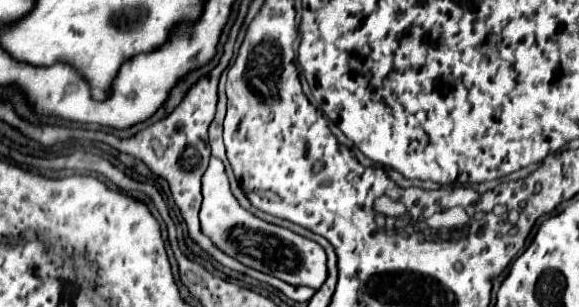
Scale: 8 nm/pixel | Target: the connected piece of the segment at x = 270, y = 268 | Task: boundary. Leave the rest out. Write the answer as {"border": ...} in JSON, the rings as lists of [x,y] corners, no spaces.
{"border":[[[211,157],[207,171],[203,173],[203,205],[201,205],[201,229],[213,239],[213,243],[241,261],[247,267],[273,275],[289,285],[307,285],[319,289],[327,279],[327,255],[323,247],[311,239],[305,239],[285,227],[271,225],[257,219],[239,205],[229,189],[229,179],[221,159]]]}

